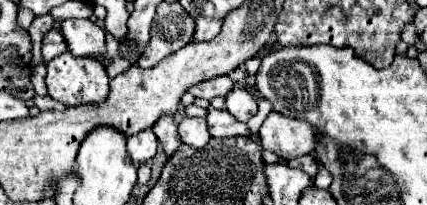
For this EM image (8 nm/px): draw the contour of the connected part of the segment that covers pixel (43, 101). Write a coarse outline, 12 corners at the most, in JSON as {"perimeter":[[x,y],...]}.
{"perimeter":[[36,96],[34,102],[42,112],[64,110],[64,102],[50,96]]}

